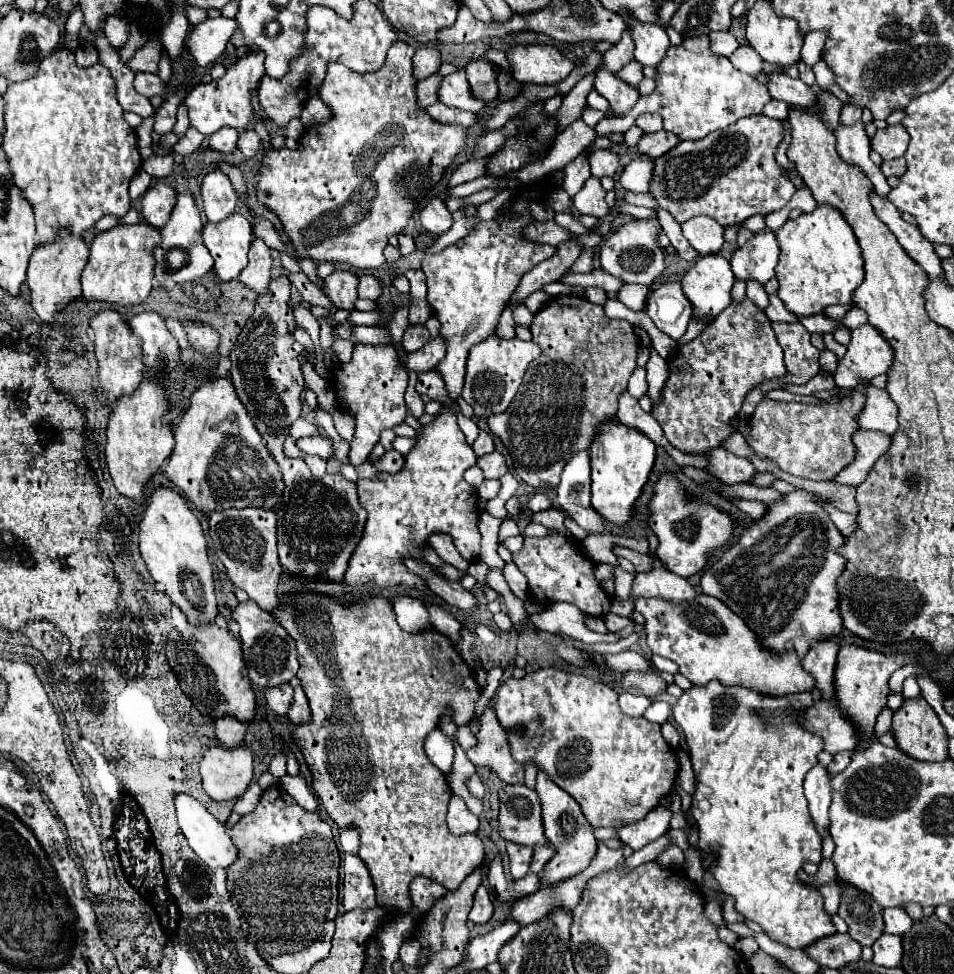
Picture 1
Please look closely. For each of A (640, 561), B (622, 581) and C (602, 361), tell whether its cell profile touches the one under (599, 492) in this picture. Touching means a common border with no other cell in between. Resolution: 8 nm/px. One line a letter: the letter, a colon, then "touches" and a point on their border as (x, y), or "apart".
A: apart
B: apart
C: touches (597, 428)

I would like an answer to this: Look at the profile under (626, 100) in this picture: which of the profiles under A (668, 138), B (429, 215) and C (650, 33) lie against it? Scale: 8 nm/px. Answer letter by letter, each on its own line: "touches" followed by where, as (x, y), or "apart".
A: apart
B: apart
C: apart

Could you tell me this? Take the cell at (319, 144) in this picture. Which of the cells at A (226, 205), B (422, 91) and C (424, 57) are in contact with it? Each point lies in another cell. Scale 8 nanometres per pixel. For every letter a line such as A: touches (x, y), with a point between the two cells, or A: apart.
A: apart
B: touches (414, 99)
C: touches (412, 67)

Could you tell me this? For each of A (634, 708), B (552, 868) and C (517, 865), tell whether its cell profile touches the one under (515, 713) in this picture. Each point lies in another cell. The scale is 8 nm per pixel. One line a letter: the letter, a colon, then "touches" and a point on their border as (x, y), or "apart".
A: touches (625, 712)
B: touches (569, 796)
C: apart

